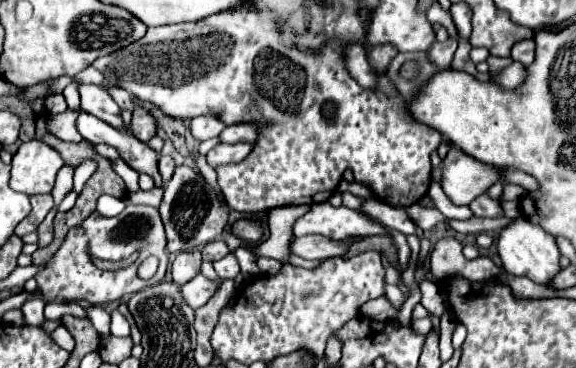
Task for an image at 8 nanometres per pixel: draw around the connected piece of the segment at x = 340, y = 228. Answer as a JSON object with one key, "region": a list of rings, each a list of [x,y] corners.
{"region":[[[329,202],[313,204],[311,210],[295,222],[295,236],[321,234],[331,240],[345,240],[349,236],[371,236],[385,234],[383,226],[357,210],[345,206],[333,208]]]}

